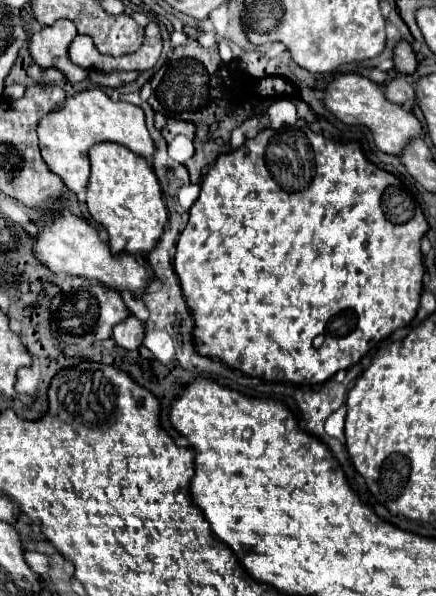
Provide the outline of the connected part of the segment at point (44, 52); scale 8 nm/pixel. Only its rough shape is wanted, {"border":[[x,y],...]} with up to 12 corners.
{"border":[[70,20],[30,36],[28,50],[42,68],[64,70],[72,84],[88,78],[74,66],[68,46],[76,36]]}

